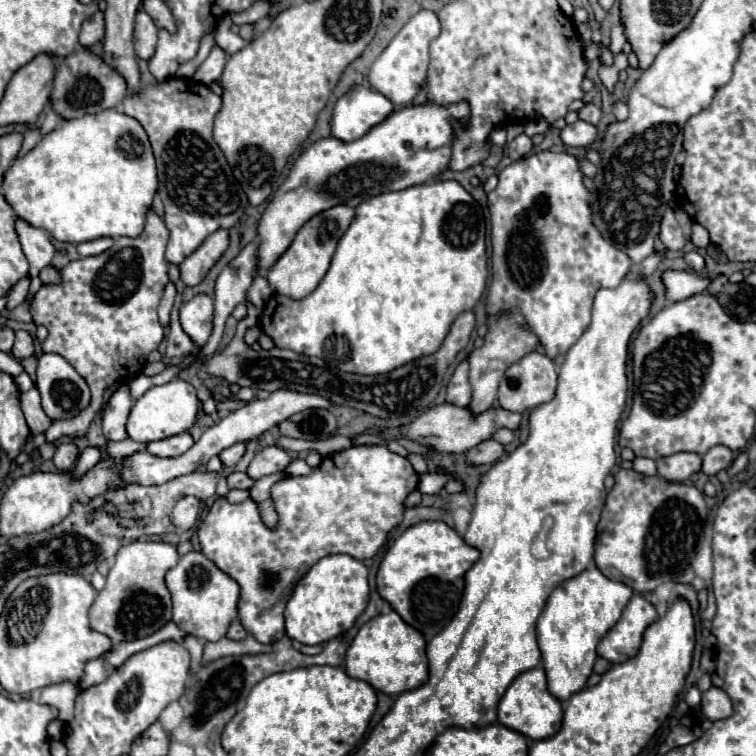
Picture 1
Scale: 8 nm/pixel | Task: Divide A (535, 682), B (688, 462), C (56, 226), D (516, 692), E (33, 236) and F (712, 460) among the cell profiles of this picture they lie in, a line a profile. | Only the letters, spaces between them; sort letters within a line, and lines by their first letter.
A D
B
C
E
F

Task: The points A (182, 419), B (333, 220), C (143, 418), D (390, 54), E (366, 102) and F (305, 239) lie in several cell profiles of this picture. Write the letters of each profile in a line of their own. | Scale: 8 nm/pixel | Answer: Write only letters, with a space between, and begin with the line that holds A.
A C
B F
D
E

